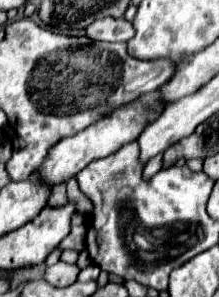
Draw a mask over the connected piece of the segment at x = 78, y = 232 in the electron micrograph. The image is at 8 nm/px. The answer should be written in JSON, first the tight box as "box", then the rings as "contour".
{"box":[59,214,85,252],"contour":[[[73,214],[71,220],[71,232],[65,236],[65,240],[59,244],[61,250],[77,250],[81,252],[85,248],[85,216]]]}

